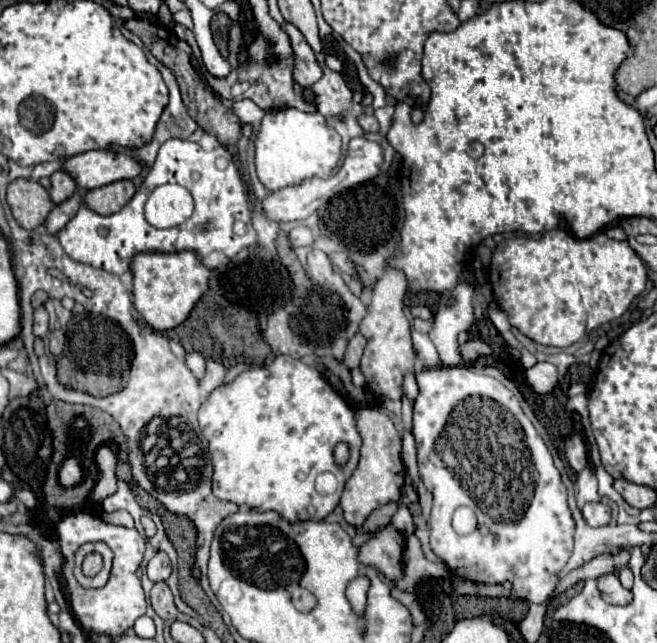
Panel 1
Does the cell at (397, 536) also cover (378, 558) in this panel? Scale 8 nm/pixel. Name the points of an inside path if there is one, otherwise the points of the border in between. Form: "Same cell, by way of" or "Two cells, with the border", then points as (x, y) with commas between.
Same cell, by way of (377, 550)

